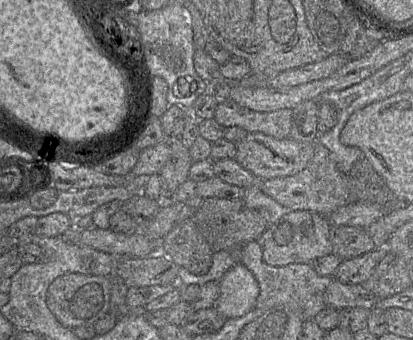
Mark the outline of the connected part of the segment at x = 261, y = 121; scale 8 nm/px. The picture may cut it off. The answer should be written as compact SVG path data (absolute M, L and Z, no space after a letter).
M219 99L214 119L223 127L240 127L248 133L263 133L277 139L288 138L292 127L292 109L256 112L230 99Z

